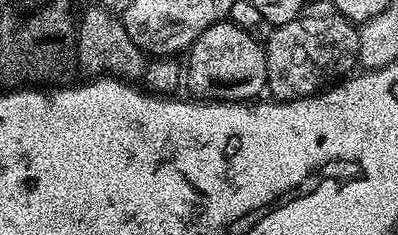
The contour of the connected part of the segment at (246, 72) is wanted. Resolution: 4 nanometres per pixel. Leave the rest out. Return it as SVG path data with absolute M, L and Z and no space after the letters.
M229 19L213 23L213 27L201 31L186 57L185 85L195 92L192 94L196 98L205 101L251 103L266 90L266 48L253 35L241 31L241 27L237 27Z

